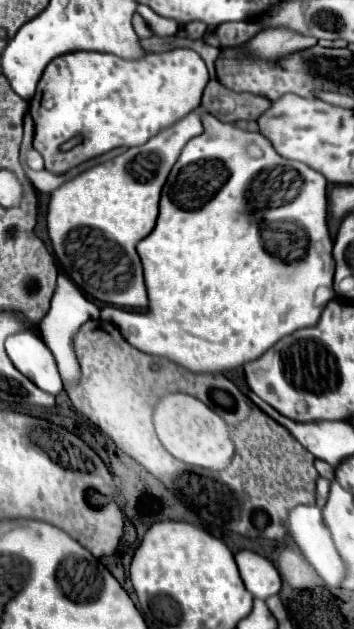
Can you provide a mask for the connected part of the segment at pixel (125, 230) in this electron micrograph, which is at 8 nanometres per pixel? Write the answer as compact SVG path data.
M198 106L146 144L82 172L52 192L46 220L54 254L68 278L90 298L122 308L148 306L136 244L154 230L162 186L186 142L204 130L200 122L204 112L208 110Z

